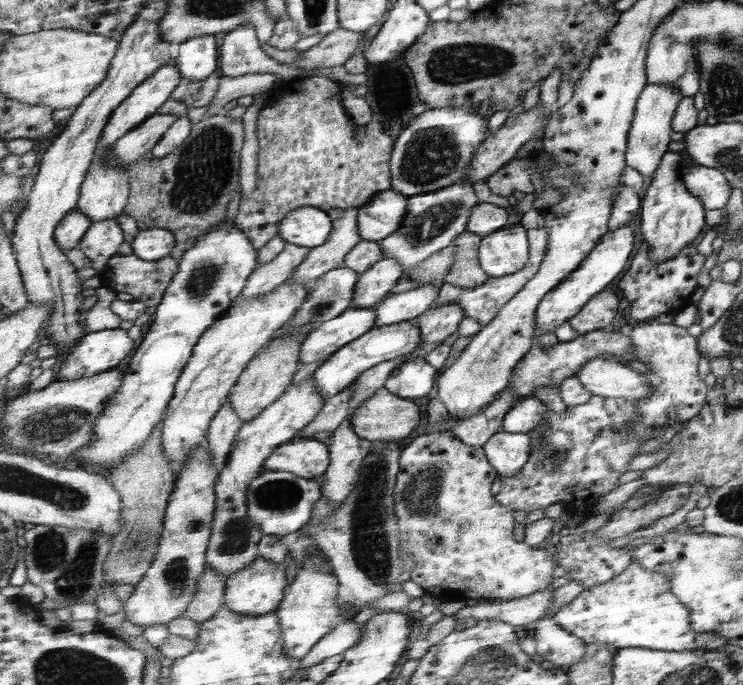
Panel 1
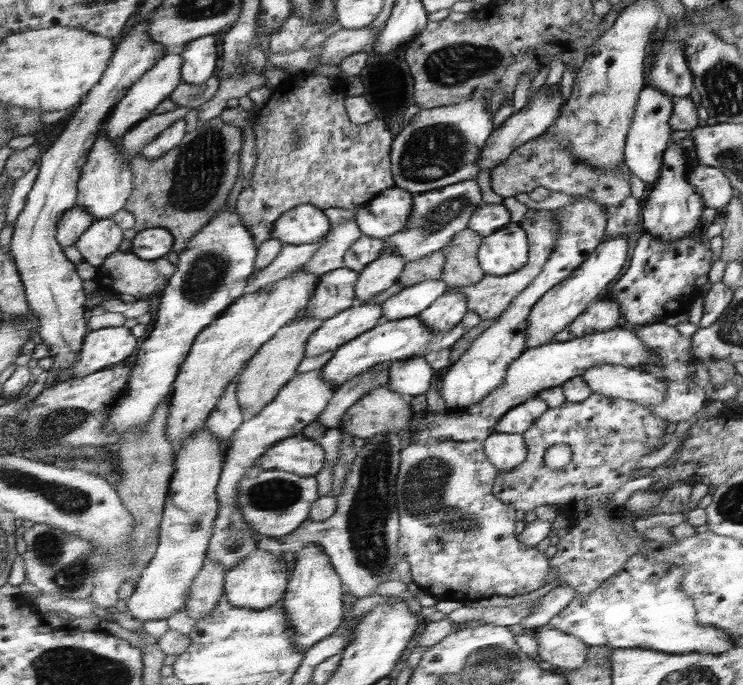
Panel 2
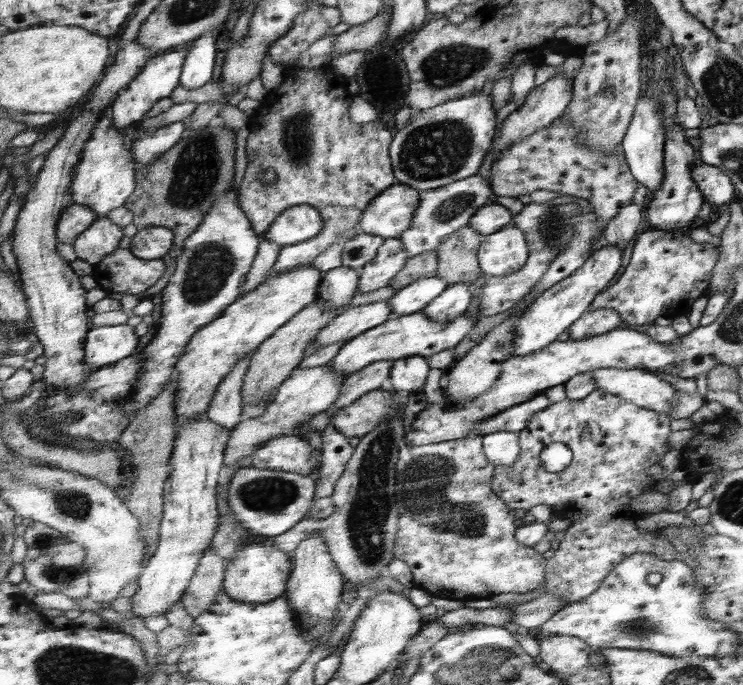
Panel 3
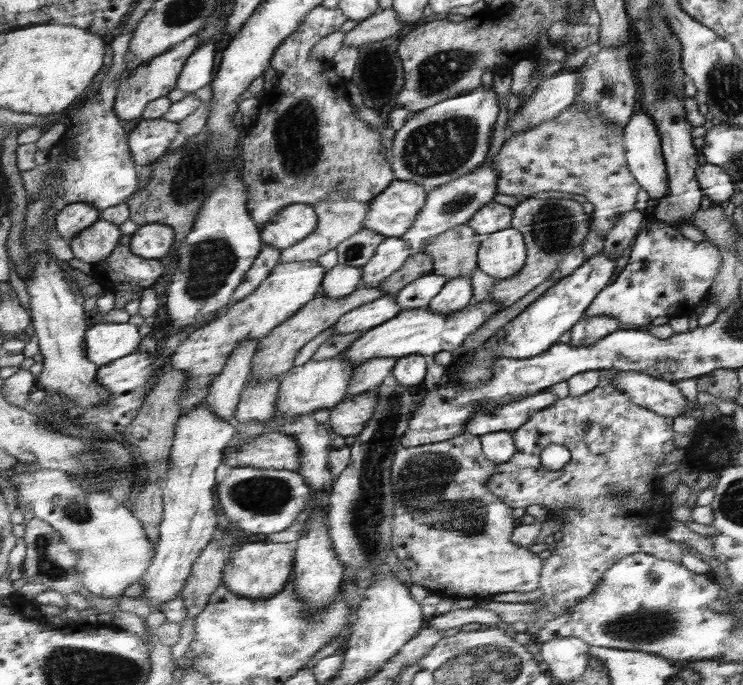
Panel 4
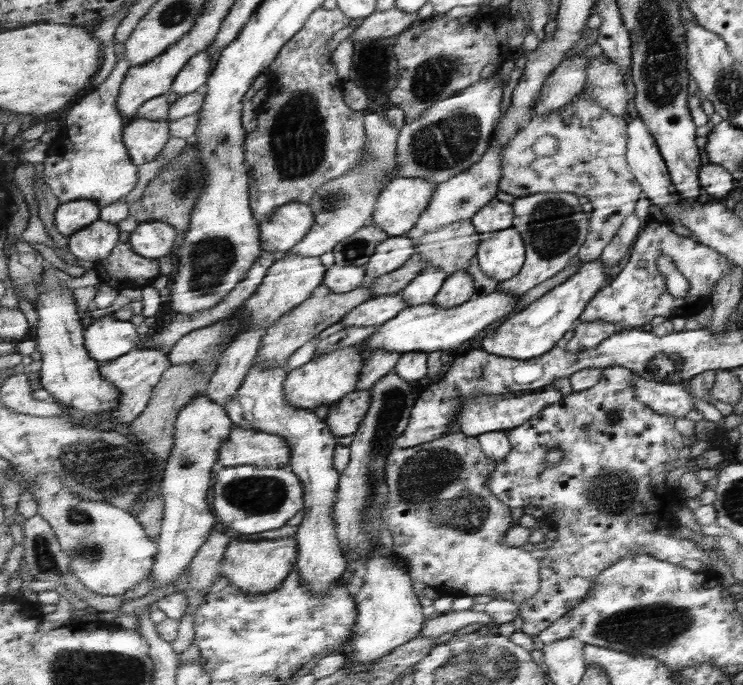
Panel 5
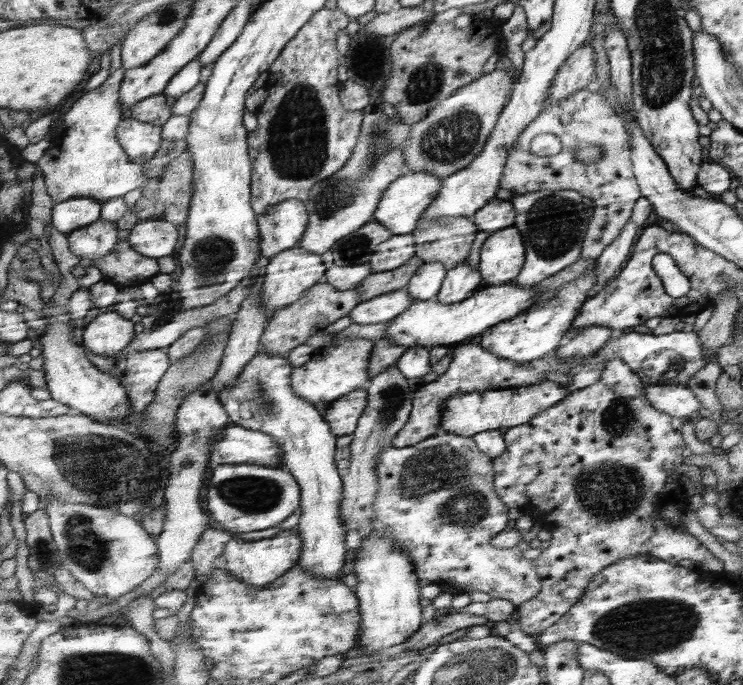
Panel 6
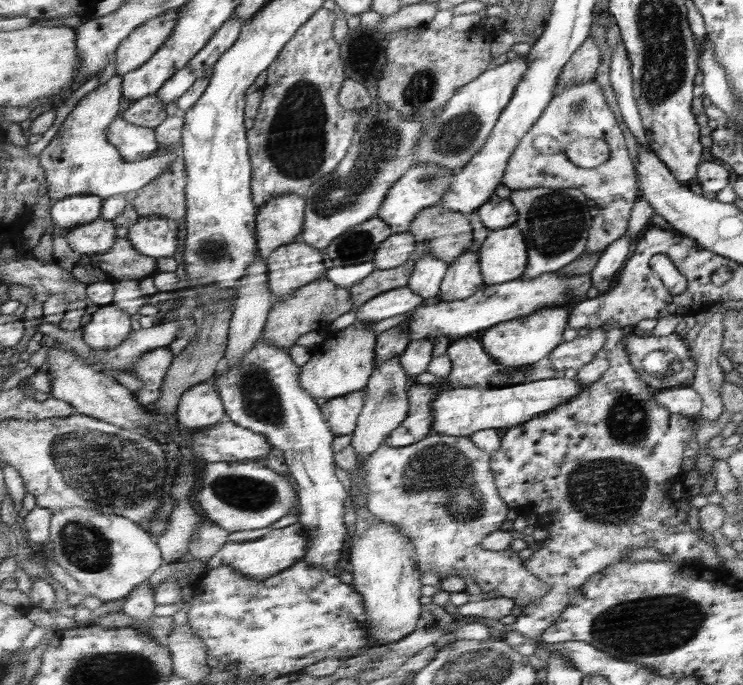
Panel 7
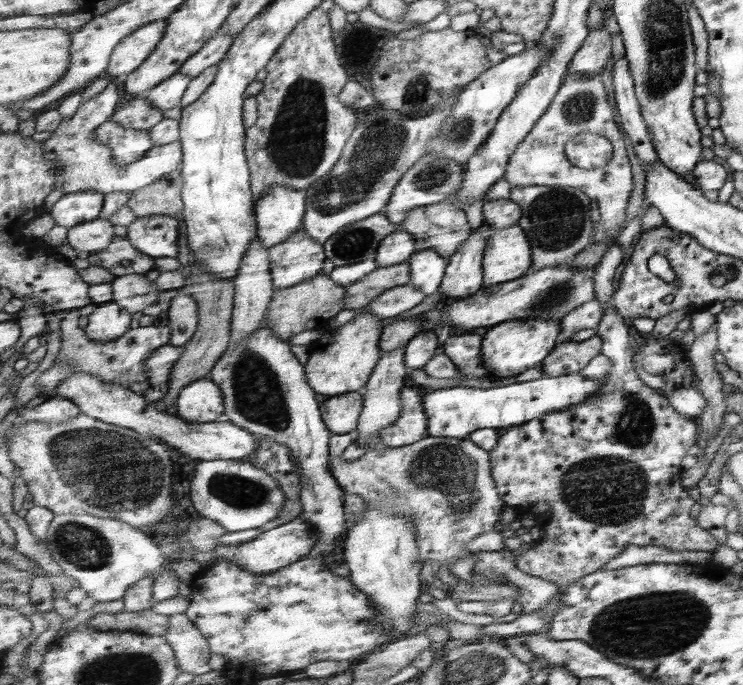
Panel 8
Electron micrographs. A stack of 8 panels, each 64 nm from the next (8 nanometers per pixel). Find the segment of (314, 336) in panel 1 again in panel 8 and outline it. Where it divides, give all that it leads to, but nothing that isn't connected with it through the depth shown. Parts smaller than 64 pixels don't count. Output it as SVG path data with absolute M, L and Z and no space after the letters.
M410 283L386 290L365 309L371 310L371 314L377 314L379 318L388 319L415 308L417 304L425 302L425 298L425 292Z

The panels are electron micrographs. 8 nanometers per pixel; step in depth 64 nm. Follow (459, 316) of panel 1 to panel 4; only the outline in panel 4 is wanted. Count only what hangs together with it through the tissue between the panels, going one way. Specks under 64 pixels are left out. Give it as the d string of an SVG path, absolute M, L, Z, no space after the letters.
M471 278L448 280L445 288L431 301L429 308L439 314L455 314L465 310L473 302Z

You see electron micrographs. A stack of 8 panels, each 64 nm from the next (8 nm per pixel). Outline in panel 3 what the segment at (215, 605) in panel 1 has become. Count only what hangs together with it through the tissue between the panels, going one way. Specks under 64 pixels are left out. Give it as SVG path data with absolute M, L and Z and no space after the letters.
M212 547L207 550L182 599L182 604L192 617L197 618L211 610L215 600L218 600L219 594L224 590L226 566L227 560L215 554Z

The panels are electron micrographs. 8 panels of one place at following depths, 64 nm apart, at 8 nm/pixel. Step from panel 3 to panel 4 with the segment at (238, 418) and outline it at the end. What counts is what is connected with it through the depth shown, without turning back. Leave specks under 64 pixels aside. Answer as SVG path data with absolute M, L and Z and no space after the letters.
M247 340L231 354L221 374L208 387L207 402L215 414L223 416L227 422L235 423L237 404L241 400L243 388L251 380L253 357L258 349L259 340Z

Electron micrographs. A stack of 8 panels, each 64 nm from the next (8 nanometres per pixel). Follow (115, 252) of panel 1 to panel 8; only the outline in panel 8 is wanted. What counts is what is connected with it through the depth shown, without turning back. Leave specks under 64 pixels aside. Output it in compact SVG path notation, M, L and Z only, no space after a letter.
M99 218L71 227L68 232L68 244L77 251L89 254L106 250L115 238L115 225L108 219Z

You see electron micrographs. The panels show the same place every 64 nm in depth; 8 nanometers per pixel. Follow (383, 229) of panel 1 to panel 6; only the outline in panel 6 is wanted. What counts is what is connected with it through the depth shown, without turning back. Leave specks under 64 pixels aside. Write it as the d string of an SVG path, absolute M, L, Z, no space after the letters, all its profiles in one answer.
M410 169L405 176L393 181L383 193L382 201L375 213L376 220L379 220L383 226L387 226L394 235L413 233L419 220L424 218L426 210L434 204L435 198L439 197L439 191L443 188L443 180L439 178L439 174Z

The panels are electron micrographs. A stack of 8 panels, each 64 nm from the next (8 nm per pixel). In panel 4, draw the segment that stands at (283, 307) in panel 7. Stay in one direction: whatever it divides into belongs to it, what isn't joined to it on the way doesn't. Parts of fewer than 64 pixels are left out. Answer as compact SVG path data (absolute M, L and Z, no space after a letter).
M365 286L359 287L347 298L331 298L330 295L325 294L325 290L320 291L315 300L311 300L295 316L291 316L289 320L283 322L271 334L259 341L257 352L253 357L251 379L257 380L257 382L261 382L261 380L265 382L265 380L280 378L282 374L289 372L295 366L295 358L303 350L303 346L307 346L307 342L317 338L327 328L335 326L337 321L347 312L370 302L375 302L375 300L383 298L385 295L385 291L379 289L379 287L367 288Z

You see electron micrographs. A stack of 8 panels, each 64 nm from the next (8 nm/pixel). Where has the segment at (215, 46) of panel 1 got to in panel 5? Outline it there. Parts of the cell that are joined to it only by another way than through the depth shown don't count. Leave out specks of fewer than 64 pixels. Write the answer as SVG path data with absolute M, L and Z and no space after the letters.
M207 49L191 57L186 68L175 78L173 91L180 95L188 95L197 92L201 87L206 87L211 70L213 70L213 62L209 56L210 50Z

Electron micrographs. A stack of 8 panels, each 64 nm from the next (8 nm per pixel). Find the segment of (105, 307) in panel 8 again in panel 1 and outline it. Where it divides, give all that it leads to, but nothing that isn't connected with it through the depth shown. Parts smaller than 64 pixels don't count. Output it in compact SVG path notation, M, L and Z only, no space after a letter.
M115 328L115 330L101 330L83 335L79 345L65 356L56 368L56 379L59 381L79 380L103 374L115 370L135 348L135 339L127 334L127 330Z

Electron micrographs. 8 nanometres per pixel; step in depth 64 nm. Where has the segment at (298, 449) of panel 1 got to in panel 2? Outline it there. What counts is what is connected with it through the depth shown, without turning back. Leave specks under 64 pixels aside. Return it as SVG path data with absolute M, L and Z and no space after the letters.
M299 434L275 444L258 461L258 466L265 470L315 477L325 466L325 450L316 440Z

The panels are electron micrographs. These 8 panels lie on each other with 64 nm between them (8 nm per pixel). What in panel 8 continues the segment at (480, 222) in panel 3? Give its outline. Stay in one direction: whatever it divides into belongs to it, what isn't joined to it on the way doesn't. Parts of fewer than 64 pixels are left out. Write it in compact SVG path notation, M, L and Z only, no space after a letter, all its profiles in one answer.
M491 199L484 201L483 222L496 229L506 229L519 225L523 218L523 208L518 202L509 199Z

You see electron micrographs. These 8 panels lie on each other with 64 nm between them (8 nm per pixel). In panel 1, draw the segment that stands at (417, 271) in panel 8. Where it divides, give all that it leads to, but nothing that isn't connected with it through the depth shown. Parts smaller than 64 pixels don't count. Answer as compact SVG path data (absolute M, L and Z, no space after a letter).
M423 283L419 288L389 295L376 306L375 327L391 326L417 319L434 306L439 291L441 286Z

